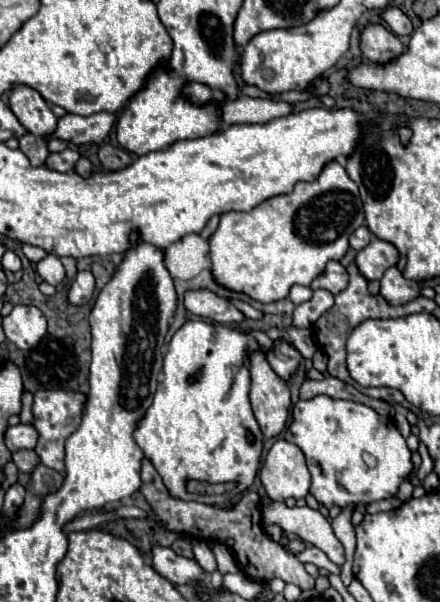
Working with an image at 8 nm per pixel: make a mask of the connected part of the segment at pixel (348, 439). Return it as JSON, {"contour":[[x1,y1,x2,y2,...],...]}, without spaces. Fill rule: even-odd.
{"contour":[[317,395,309,401,299,401,293,407,293,421,287,427,285,439,295,443,307,459,313,477,313,497,327,509,365,507,379,499,397,495,399,485,413,473,411,451,405,437,397,431,391,417,381,417,371,407],[363,453,377,459,375,467,363,461]]}

